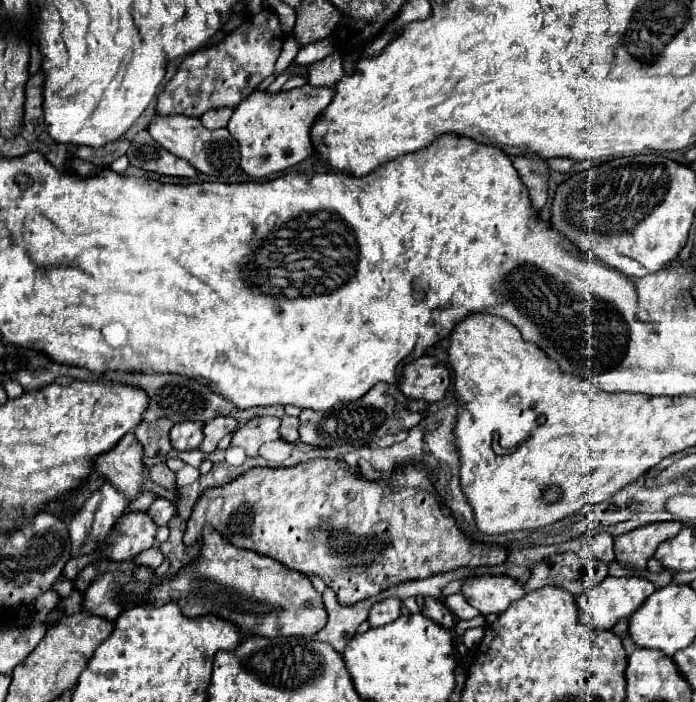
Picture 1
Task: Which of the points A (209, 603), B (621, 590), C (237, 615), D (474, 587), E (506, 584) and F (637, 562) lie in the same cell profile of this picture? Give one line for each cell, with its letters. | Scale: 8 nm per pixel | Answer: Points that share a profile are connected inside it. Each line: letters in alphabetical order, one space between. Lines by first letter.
A C
B
D E
F

